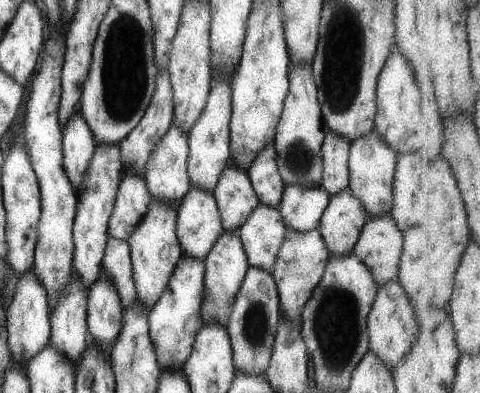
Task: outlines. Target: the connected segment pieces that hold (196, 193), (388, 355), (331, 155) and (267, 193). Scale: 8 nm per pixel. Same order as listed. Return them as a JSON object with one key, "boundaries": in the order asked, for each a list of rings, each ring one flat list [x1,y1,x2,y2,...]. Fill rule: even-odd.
{"boundaries":[[[189,187,176,211,175,234,181,254,203,260,222,231,213,193]],[[387,280,387,282,379,284,375,300,373,300,371,310,366,318,368,349,375,352,377,358,385,366,389,366,391,372,395,370,395,366,403,360,403,356,407,354,407,350,415,342,417,323,414,315,413,310,411,310,411,302,409,302,407,294,403,292,398,280]],[[324,129,325,138,321,143,321,188,331,196,348,187,348,168,346,165,350,142,345,138]],[[273,141,269,142,255,156,255,160,249,164,249,168,246,171,251,188,253,188,255,196,257,196,257,202,263,204,263,206,277,208,279,202,281,202,284,184,279,172,277,172]]]}

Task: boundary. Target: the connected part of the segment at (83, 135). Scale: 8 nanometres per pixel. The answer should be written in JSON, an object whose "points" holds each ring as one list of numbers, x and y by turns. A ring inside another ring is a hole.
{"points":[[73,112,65,126,63,126,61,150,63,151,63,160,61,166,65,170,65,176,69,184,76,191,83,180,83,174,89,166,89,160,93,156,95,143,93,134,80,112]]}

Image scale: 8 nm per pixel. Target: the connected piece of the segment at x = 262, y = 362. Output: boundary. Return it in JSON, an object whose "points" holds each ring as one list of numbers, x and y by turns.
{"points":[[248,266,227,316,226,329,231,344,231,362,235,368,234,372,239,370,243,374,255,374,255,376,265,374,271,358,273,336,277,332,278,313,279,299,273,277,265,270]]}

